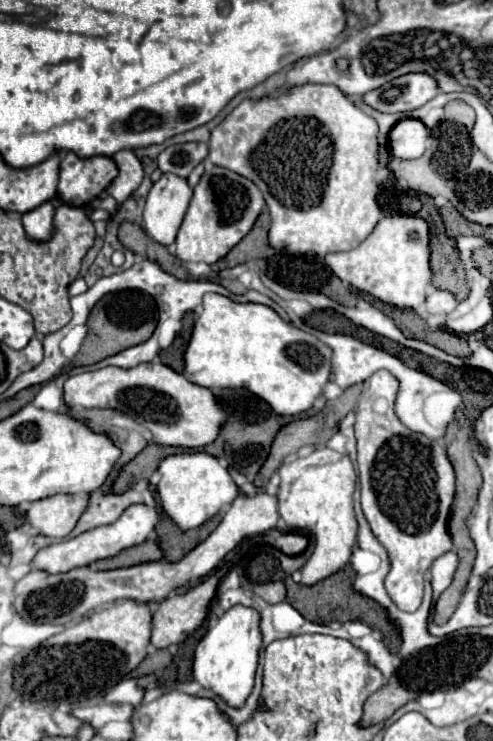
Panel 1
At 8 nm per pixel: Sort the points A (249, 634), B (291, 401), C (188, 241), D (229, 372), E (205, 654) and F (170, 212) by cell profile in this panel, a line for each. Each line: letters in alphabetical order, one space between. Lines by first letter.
A E
B D
C
F

